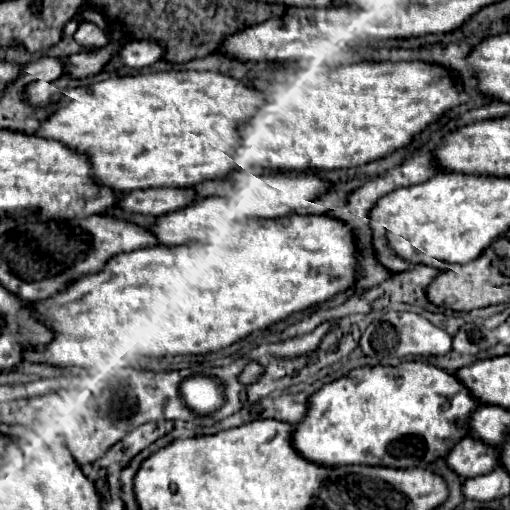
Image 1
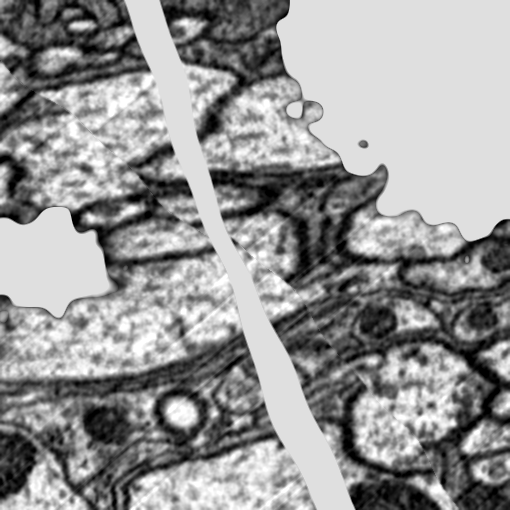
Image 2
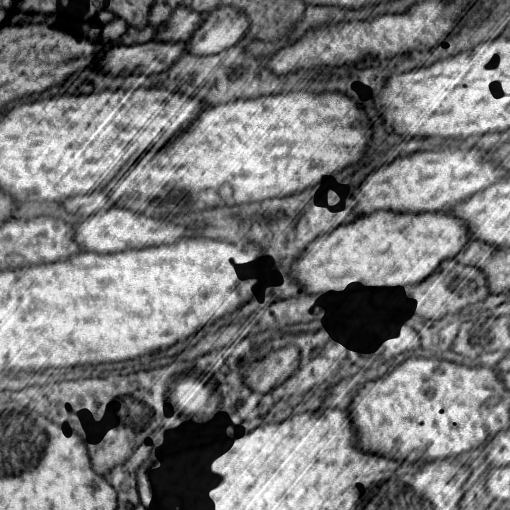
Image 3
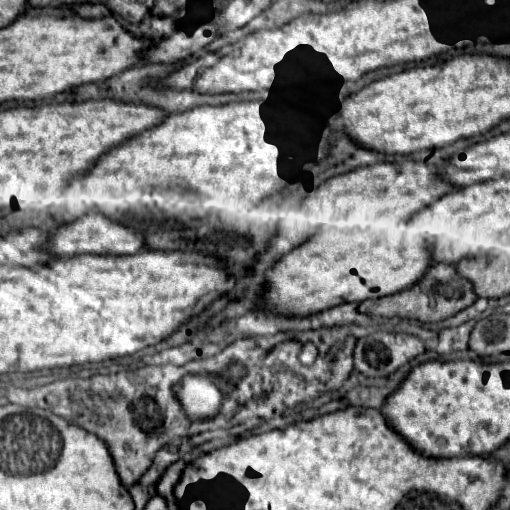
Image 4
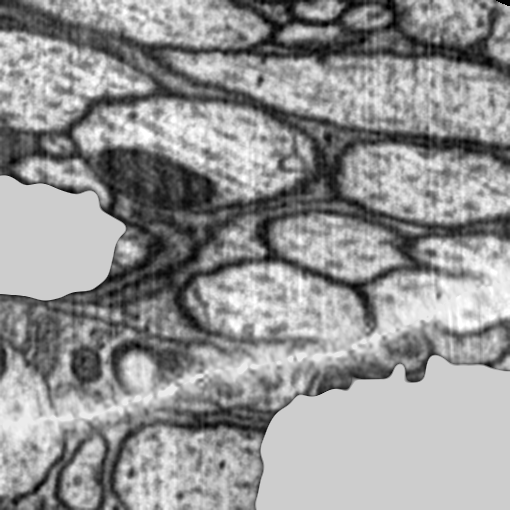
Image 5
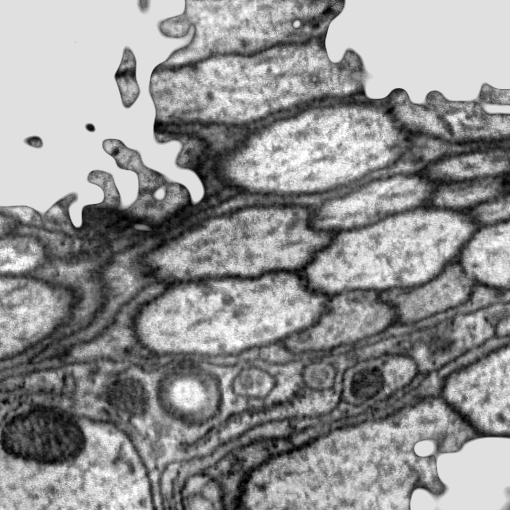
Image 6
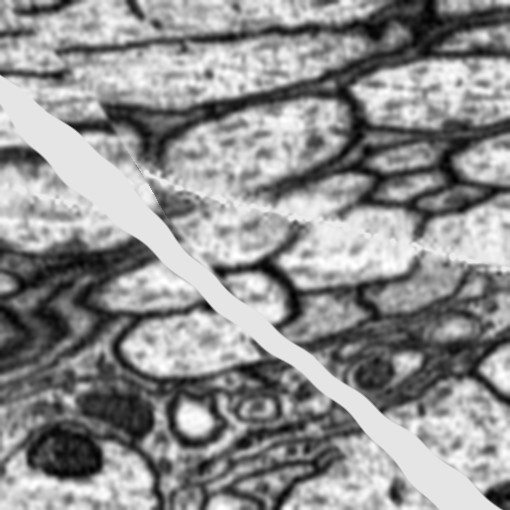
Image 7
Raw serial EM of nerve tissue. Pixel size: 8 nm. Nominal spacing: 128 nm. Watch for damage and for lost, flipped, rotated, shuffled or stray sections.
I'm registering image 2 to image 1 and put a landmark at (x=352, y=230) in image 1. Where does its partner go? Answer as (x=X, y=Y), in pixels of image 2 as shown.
(x=343, y=213)

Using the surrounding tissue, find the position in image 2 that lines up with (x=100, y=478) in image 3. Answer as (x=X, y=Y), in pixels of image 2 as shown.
(x=91, y=497)

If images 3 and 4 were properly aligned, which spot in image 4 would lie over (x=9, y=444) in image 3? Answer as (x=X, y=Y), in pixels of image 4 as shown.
(x=16, y=445)

